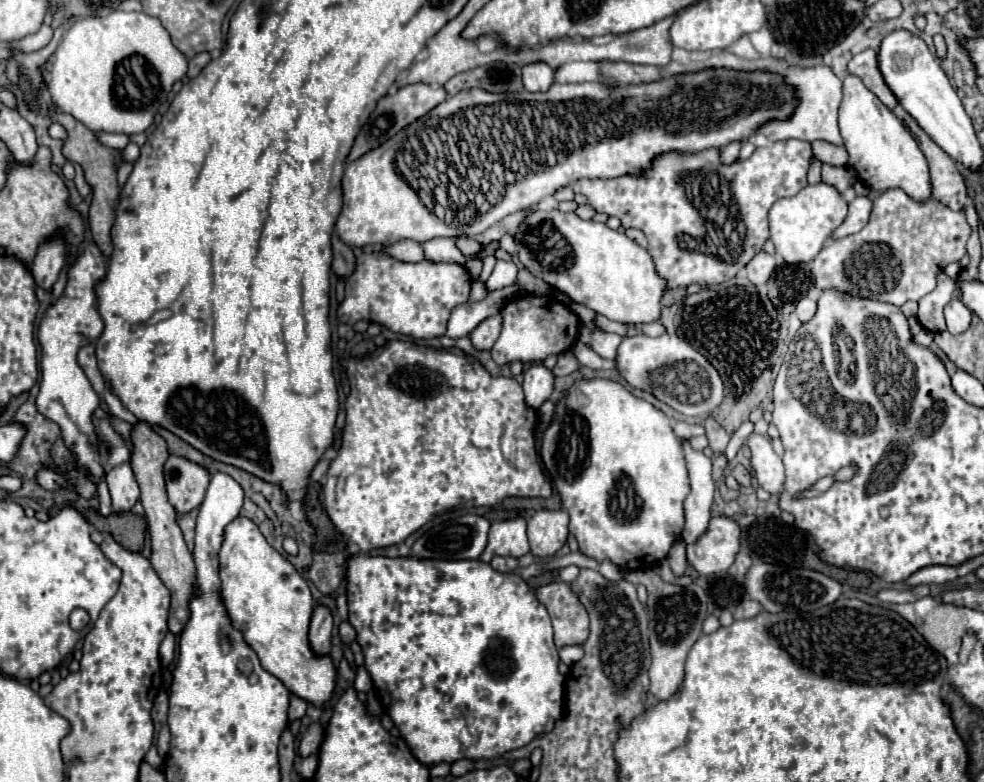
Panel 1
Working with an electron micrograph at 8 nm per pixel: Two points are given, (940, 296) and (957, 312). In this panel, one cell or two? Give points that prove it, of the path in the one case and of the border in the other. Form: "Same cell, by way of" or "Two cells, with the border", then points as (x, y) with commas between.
Two cells, with the border (947, 331), (943, 311), (944, 308), (948, 305), (948, 302), (950, 302), (950, 300), (953, 300), (954, 296)

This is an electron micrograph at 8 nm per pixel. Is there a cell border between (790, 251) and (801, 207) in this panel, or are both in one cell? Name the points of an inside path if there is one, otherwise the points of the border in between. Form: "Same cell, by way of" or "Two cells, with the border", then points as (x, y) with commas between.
Same cell, by way of (790, 229)

